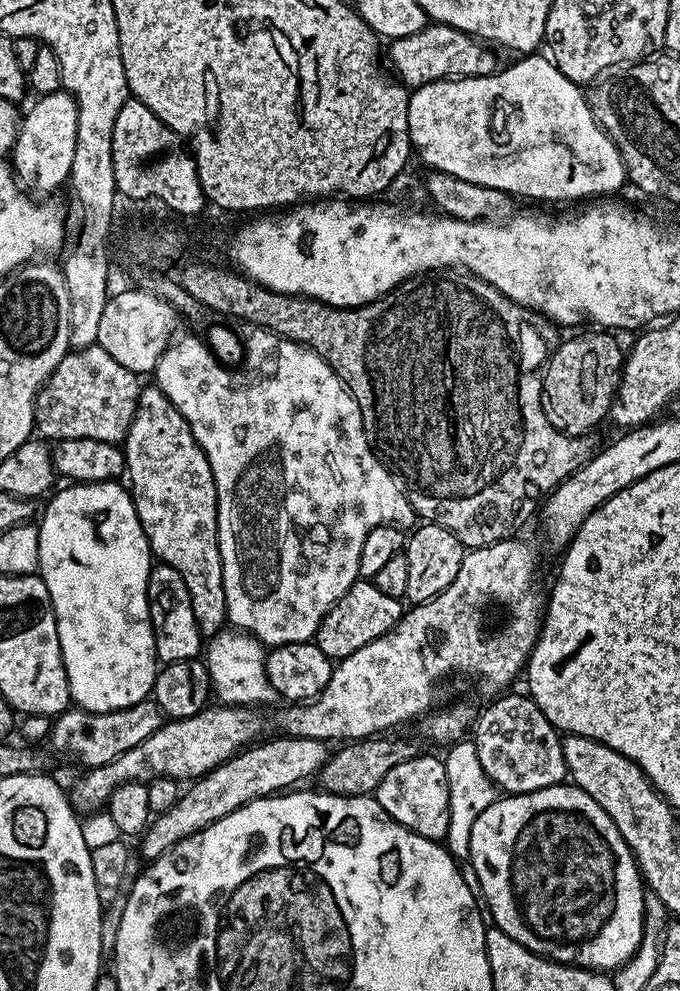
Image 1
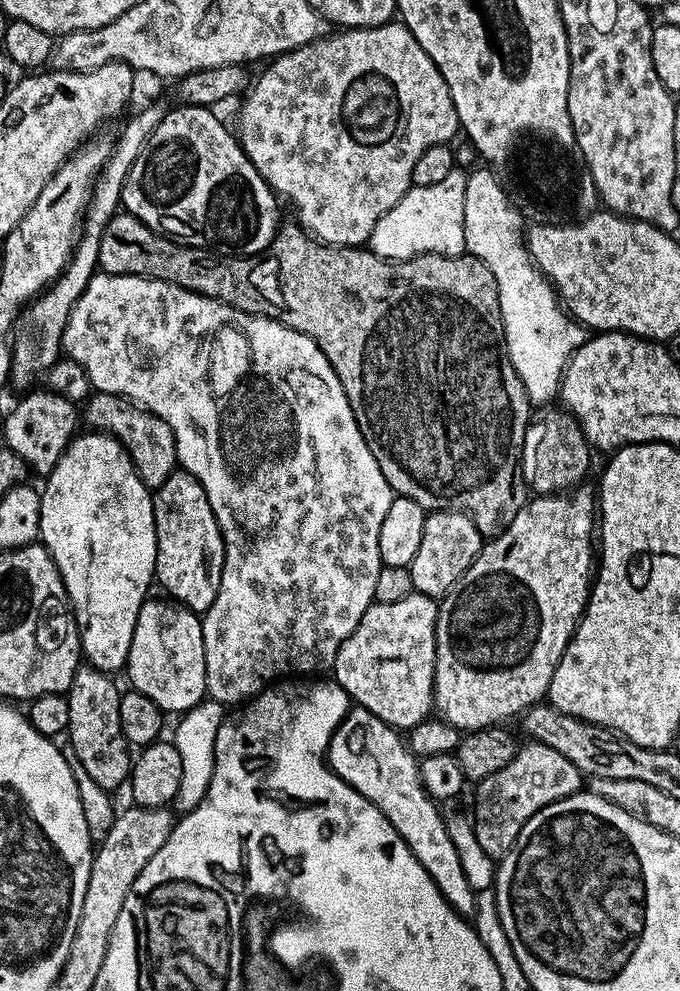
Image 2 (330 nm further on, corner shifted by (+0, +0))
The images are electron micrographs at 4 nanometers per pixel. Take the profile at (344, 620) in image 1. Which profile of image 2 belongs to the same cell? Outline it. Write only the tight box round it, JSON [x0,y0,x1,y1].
[334,591,437,730]

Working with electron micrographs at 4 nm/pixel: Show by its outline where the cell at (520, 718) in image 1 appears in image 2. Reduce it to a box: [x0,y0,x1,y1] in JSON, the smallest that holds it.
[470,742,582,862]

